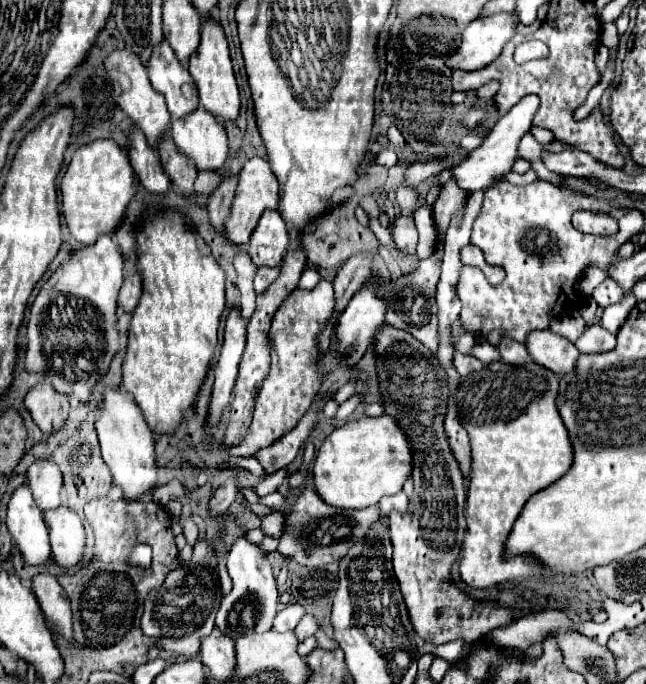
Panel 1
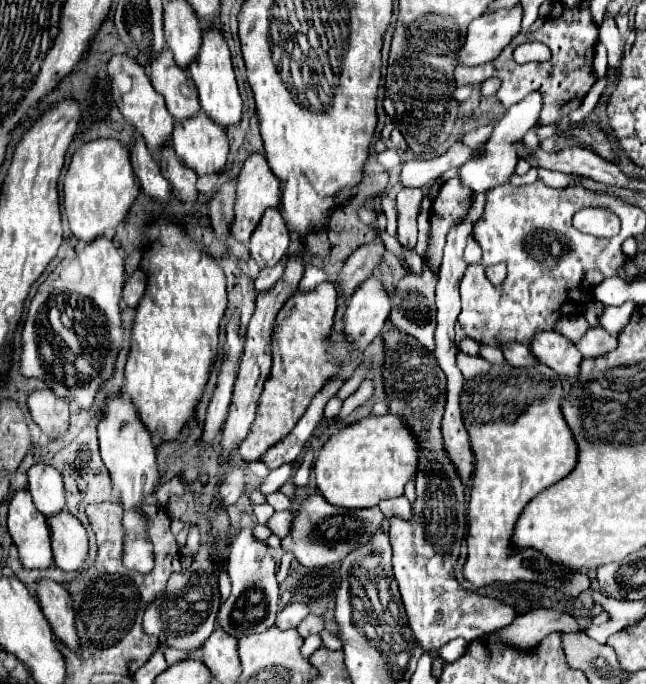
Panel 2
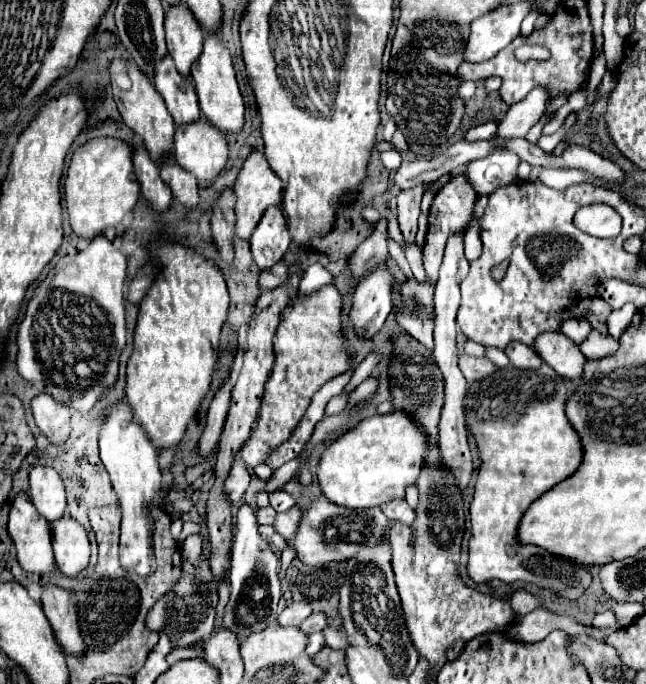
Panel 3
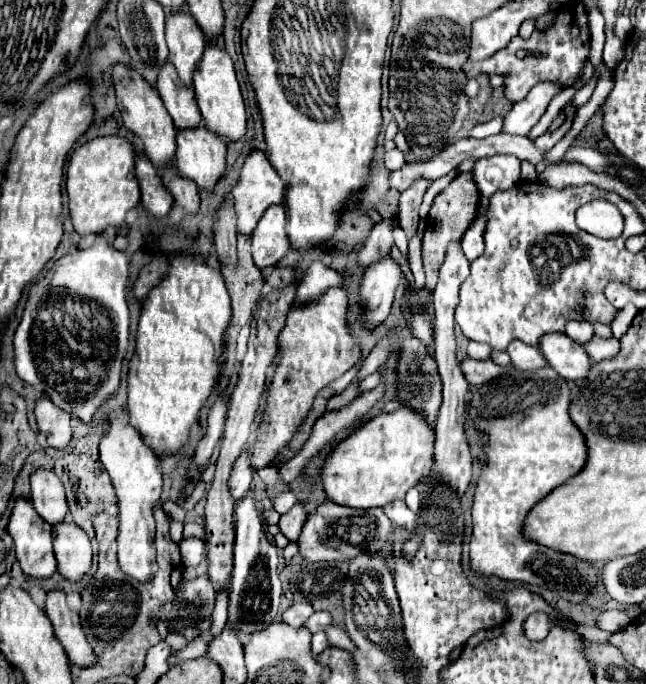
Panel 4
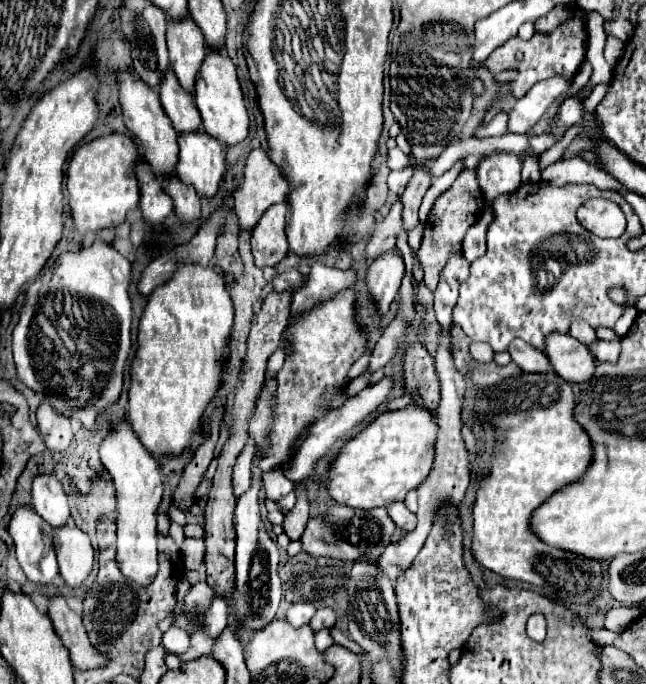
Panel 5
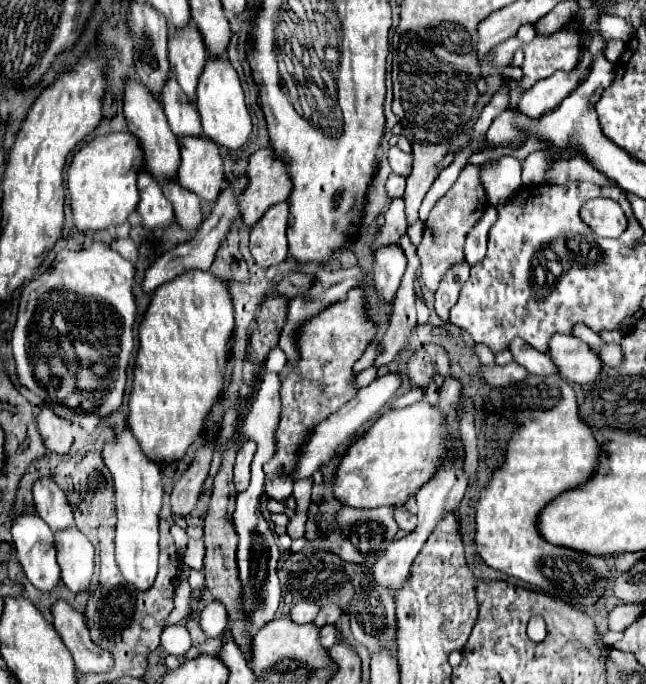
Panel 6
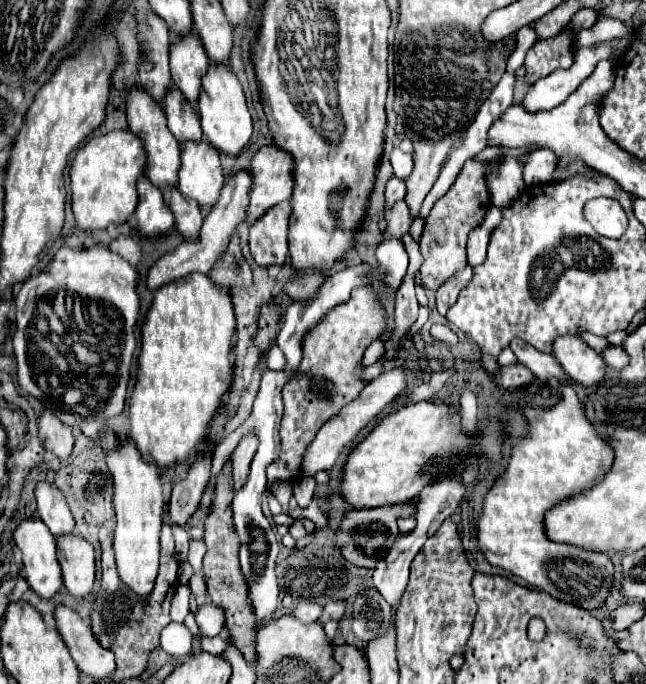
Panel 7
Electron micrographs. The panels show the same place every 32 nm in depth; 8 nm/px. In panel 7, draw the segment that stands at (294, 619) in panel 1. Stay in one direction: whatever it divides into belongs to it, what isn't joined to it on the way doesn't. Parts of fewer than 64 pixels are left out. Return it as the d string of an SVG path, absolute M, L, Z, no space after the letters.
M298 604L292 614L300 622L316 622L322 616L322 606L318 606L318 604Z

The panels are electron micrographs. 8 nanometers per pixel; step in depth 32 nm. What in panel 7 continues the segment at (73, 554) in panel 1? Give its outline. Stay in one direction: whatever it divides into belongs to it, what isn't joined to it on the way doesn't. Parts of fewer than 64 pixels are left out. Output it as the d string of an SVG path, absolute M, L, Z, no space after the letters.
M80 534L60 536L58 560L62 566L66 590L76 600L84 600L84 596L90 596L94 592L96 580L96 556L92 544Z

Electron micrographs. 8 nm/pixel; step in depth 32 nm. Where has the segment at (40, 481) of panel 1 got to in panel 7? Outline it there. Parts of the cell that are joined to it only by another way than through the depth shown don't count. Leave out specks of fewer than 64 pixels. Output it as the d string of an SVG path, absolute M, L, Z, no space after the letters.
M40 482L36 486L36 500L38 500L38 514L44 524L48 524L54 536L66 536L74 530L74 518L70 508L54 484Z

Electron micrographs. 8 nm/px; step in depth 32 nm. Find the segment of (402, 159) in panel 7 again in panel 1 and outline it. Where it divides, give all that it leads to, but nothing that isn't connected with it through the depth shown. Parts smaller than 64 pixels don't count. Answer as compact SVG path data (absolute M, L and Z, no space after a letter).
M384 148L380 154L378 154L378 164L386 166L386 168L392 168L398 164L398 154L390 148Z

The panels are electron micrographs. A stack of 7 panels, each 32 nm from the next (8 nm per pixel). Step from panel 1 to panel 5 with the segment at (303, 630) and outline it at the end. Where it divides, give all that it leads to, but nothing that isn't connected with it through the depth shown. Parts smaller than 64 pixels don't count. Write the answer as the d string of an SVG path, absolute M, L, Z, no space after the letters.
M320 608L314 618L310 620L310 626L318 632L322 628L330 628L336 624L336 610L334 608Z

